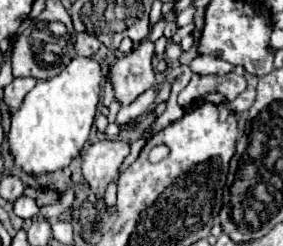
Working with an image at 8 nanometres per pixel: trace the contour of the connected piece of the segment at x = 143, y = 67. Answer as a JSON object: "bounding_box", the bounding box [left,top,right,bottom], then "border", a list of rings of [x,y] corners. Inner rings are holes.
{"bounding_box":[110,39,154,105],"border":[[[144,39],[130,55],[120,57],[110,69],[114,99],[120,105],[130,105],[136,101],[136,97],[140,97],[140,93],[154,87],[154,69],[150,63],[152,57],[154,43],[150,39]]]}

